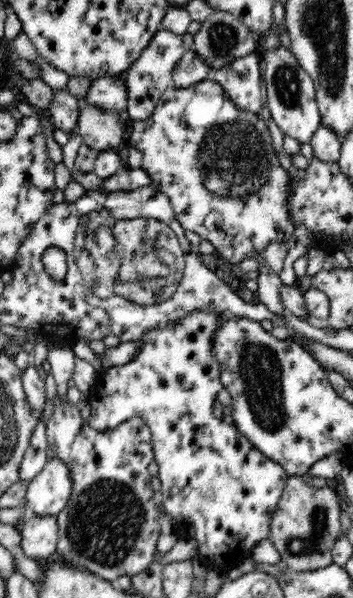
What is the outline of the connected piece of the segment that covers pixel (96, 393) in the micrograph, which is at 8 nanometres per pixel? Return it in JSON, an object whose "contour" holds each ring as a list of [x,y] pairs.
{"contour":[[[195,311],[185,319],[163,326],[141,337],[141,353],[133,362],[111,366],[99,376],[90,391],[89,425],[96,431],[113,430],[132,418],[145,420],[152,434],[154,460],[163,495],[162,506],[171,517],[172,529],[179,539],[196,539],[199,556],[208,568],[227,571],[243,559],[252,557],[252,549],[269,533],[269,519],[281,501],[288,473],[274,461],[253,448],[231,424],[213,415],[213,407],[223,389],[219,382],[219,364],[213,359],[212,331],[221,315]]]}

